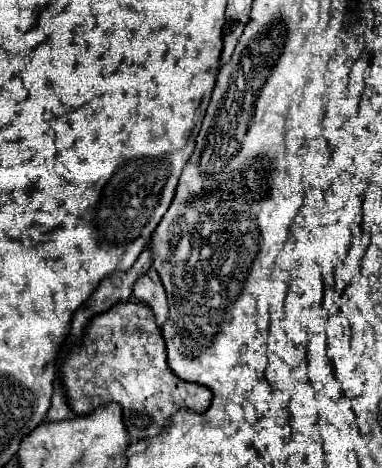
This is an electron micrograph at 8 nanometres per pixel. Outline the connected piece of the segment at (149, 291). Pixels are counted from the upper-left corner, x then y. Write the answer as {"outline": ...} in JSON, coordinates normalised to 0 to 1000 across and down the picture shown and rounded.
{"outline":[[[393,573],[382,585],[372,585],[356,598],[346,628],[361,645],[377,645],[403,662],[414,697],[435,692],[435,684],[440,684],[440,637],[435,637],[435,620],[414,594],[414,581],[403,573]]]}

